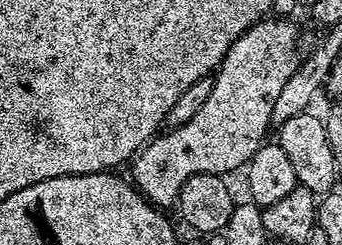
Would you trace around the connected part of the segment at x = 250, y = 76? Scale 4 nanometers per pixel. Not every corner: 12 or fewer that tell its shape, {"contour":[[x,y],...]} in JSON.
{"contour":[[269,16],[226,52],[186,124],[131,159],[168,208],[190,176],[247,167],[302,61]]}

